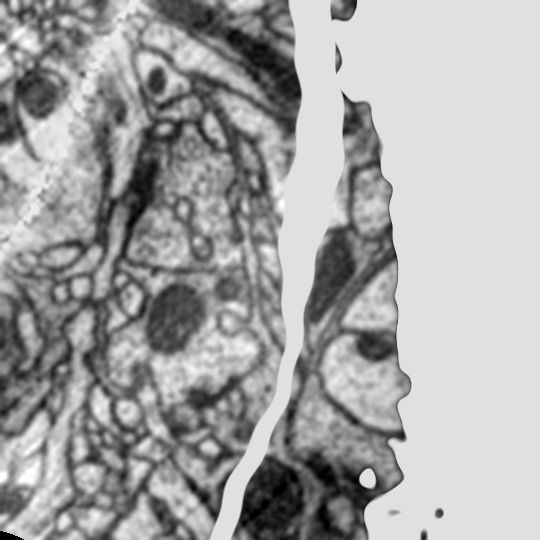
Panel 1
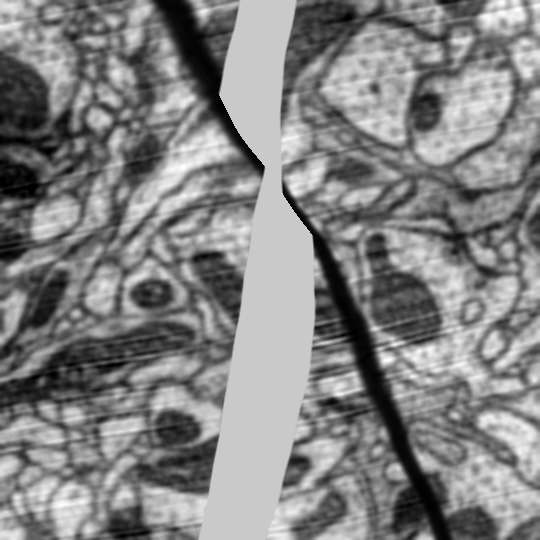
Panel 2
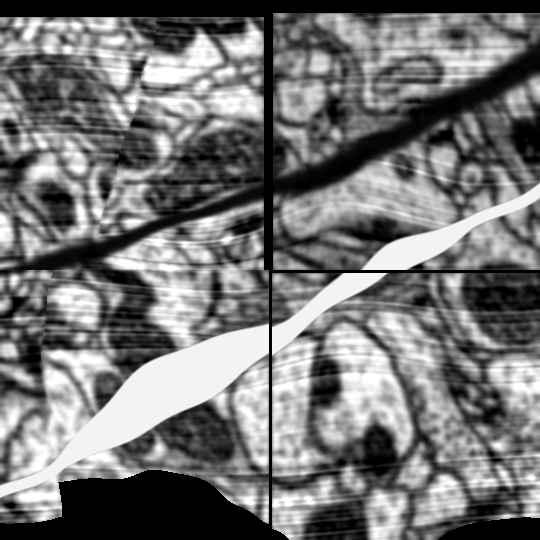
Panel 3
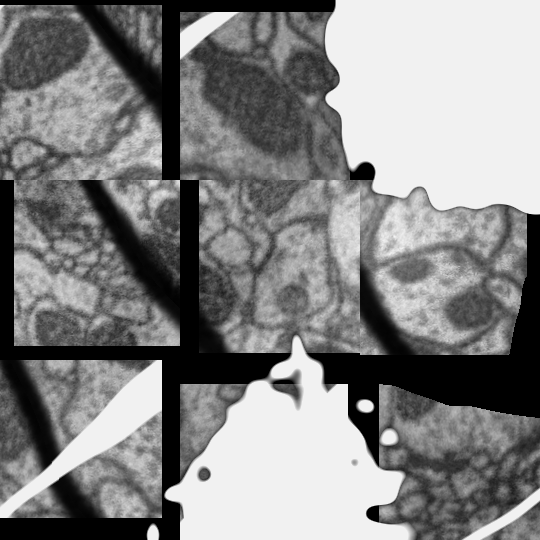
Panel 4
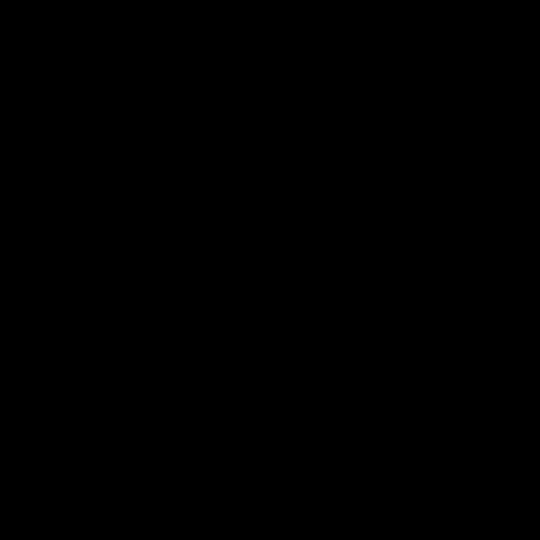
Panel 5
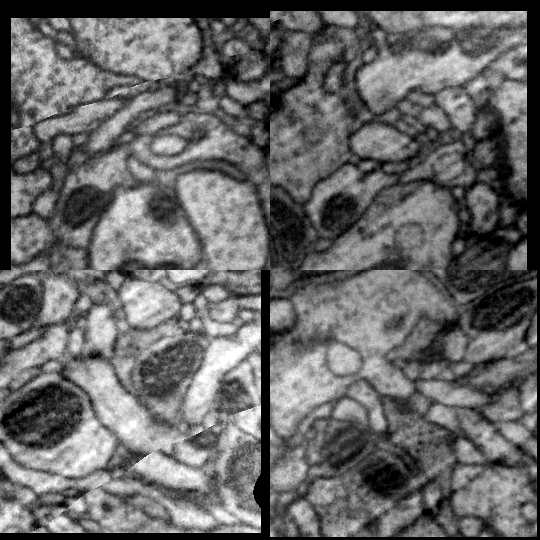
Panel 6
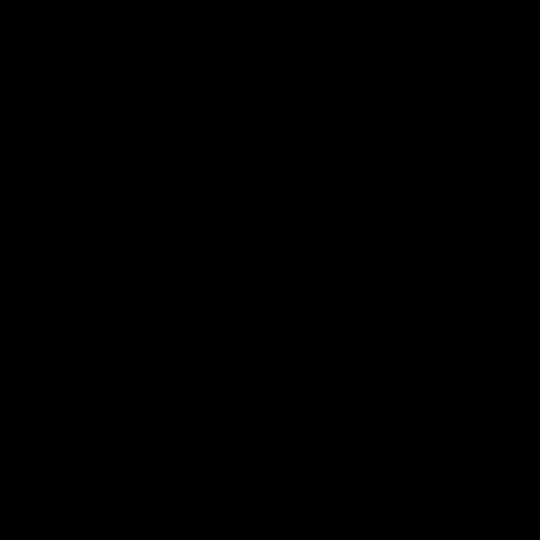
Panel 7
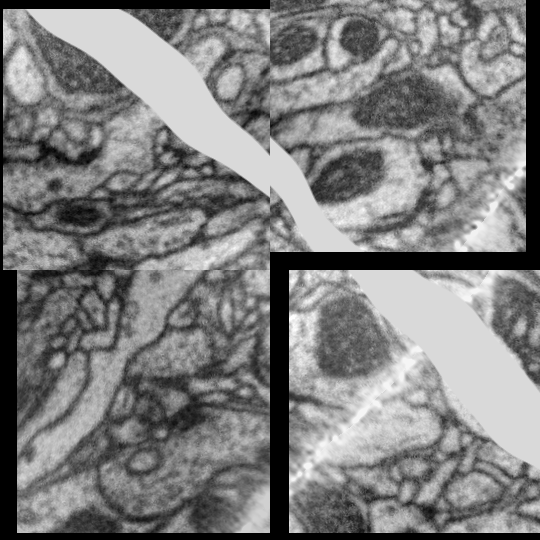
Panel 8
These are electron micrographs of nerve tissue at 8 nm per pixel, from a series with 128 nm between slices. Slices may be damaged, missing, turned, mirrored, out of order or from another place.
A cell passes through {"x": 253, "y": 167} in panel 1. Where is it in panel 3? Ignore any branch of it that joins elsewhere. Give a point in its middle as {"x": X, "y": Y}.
{"x": 203, "y": 257}

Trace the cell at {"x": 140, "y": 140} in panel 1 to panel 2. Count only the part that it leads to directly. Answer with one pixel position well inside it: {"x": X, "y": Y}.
{"x": 70, "y": 367}

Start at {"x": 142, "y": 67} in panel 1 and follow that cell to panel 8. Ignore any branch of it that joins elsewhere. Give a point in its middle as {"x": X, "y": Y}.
{"x": 355, "y": 187}

